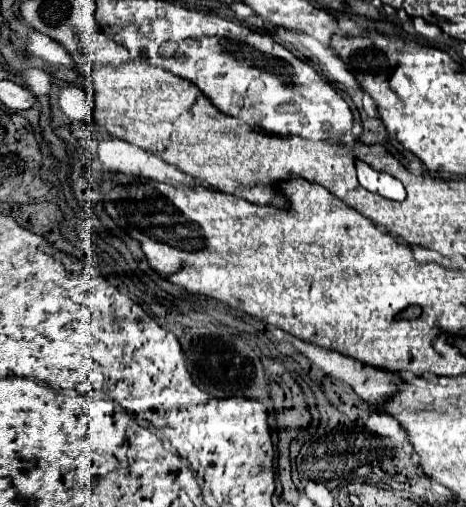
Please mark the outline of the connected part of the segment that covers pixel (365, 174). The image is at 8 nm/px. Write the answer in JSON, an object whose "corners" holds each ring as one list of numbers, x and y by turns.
{"corners":[[357,161,357,179,371,193,379,193,379,195,389,197,393,201,403,201,403,197,405,197,405,189,403,189,401,181,393,179,389,173,373,171,363,161]]}

